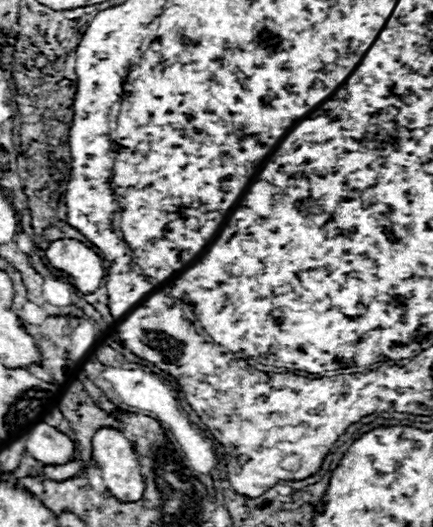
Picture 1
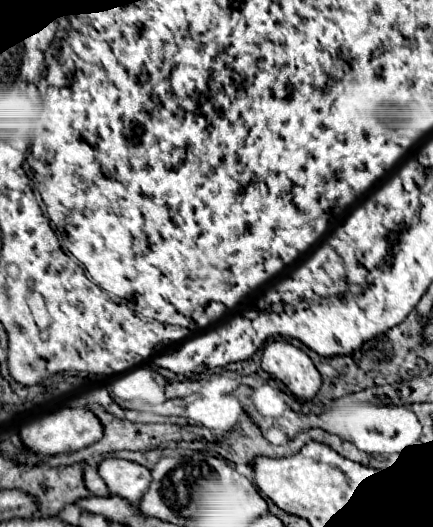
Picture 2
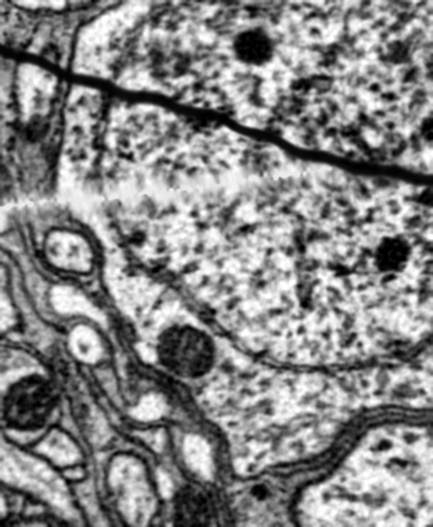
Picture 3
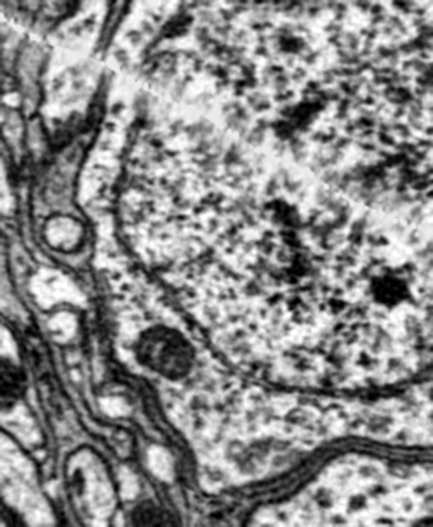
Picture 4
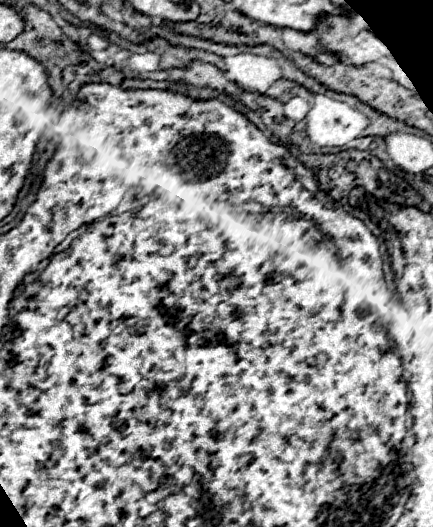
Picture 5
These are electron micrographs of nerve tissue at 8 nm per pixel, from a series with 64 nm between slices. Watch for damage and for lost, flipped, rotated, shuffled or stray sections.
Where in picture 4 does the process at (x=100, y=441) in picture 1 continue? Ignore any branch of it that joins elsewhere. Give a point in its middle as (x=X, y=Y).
(x=93, y=494)

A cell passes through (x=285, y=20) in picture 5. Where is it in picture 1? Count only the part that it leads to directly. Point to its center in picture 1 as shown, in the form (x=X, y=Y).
(x=49, y=445)

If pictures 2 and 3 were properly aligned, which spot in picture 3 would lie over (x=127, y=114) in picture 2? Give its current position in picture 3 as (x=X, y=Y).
(x=410, y=251)

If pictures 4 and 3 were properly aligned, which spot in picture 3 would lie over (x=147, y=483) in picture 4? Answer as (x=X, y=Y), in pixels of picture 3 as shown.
(x=183, y=483)

